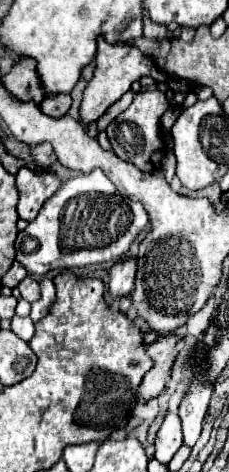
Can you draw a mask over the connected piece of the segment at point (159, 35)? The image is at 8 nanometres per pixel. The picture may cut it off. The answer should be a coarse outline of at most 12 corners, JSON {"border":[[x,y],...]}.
{"border":[[144,19],[144,35],[150,39],[166,39],[168,29],[164,25]]}

